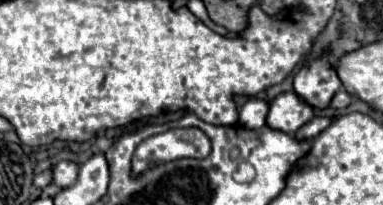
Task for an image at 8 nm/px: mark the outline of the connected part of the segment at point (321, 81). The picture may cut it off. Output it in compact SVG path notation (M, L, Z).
M315 59L295 75L295 93L313 109L327 107L339 89L341 81L327 59Z

